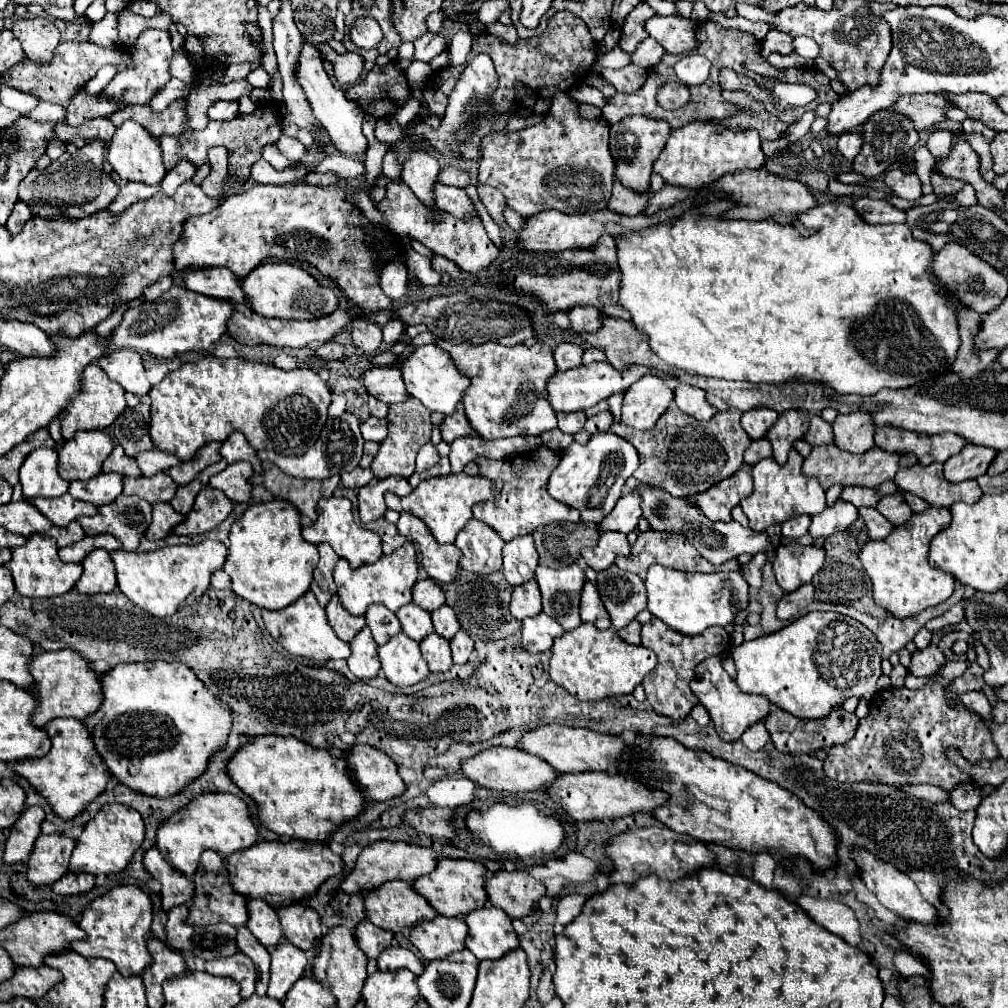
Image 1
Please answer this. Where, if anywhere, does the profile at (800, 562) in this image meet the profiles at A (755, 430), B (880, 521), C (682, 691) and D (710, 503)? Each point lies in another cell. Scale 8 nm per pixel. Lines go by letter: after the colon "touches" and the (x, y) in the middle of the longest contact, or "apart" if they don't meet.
A: apart
B: apart
C: apart
D: apart

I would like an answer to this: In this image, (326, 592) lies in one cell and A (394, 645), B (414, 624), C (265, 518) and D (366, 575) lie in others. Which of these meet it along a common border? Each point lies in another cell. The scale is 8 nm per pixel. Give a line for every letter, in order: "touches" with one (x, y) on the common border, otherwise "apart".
A: apart
B: apart
C: touches (315, 567)
D: touches (332, 575)

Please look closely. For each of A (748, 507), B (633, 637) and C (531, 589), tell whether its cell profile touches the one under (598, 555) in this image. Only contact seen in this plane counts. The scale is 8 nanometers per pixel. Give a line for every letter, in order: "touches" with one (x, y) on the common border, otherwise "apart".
A: apart
B: apart
C: apart

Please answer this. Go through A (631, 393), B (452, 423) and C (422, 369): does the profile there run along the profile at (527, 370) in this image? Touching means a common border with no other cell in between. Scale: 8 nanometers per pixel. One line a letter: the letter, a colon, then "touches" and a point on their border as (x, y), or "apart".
A: apart
B: touches (468, 420)
C: touches (456, 367)

